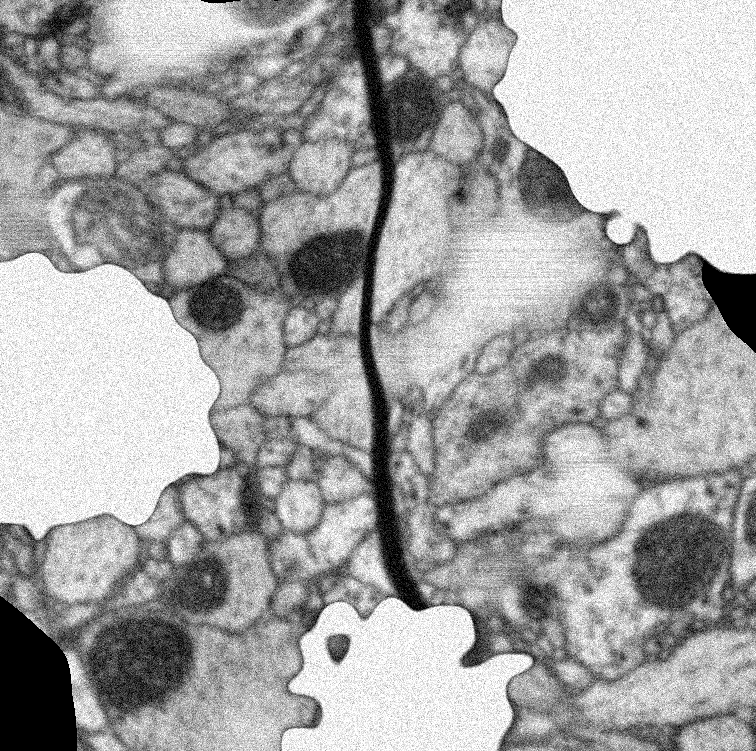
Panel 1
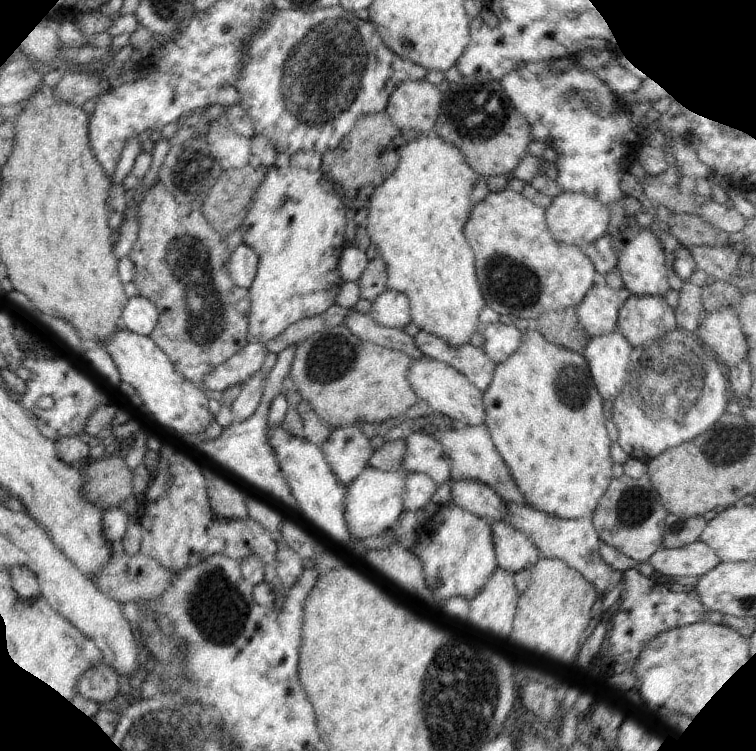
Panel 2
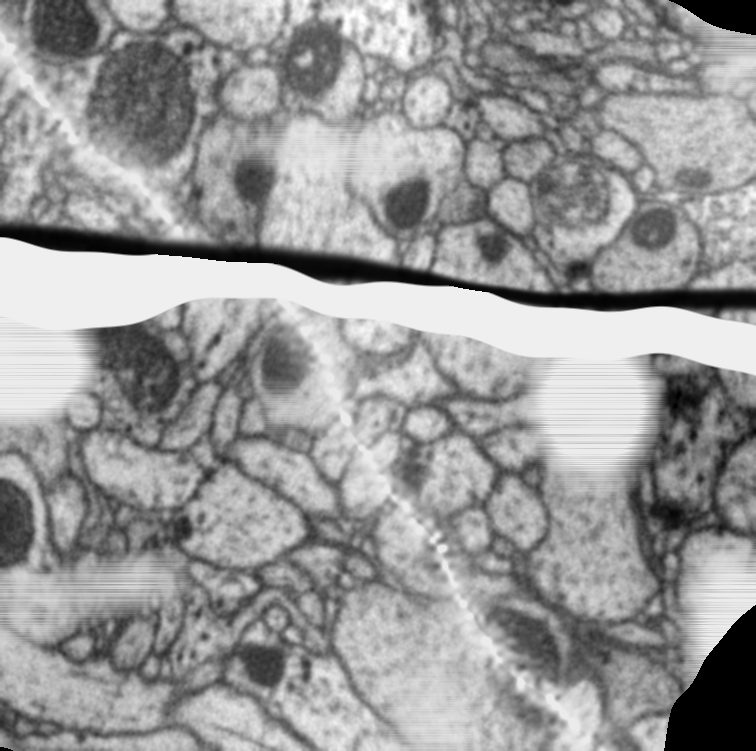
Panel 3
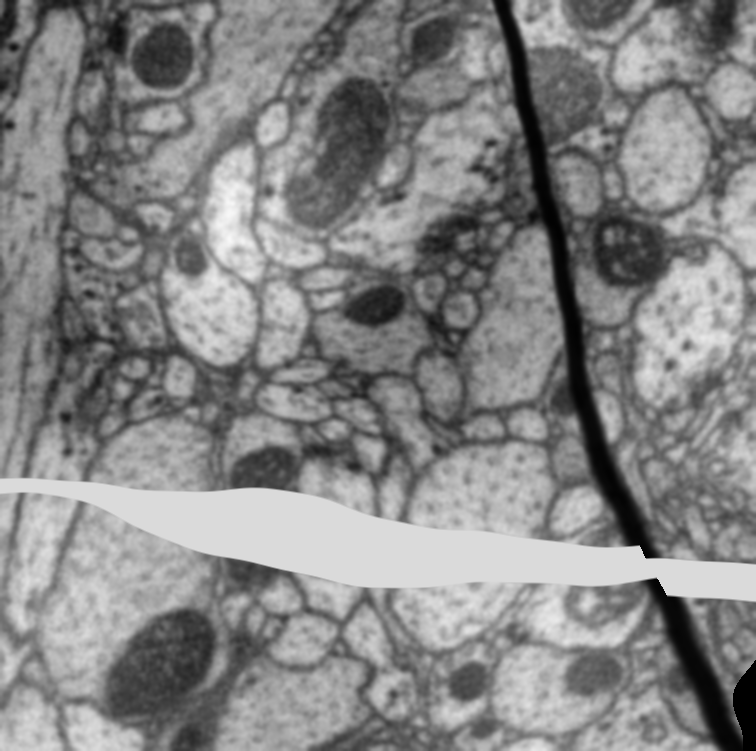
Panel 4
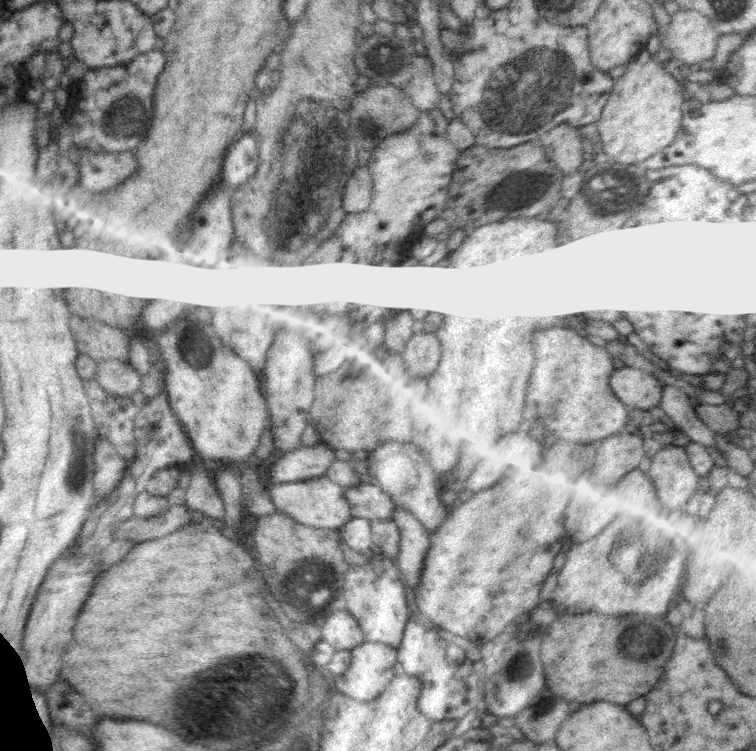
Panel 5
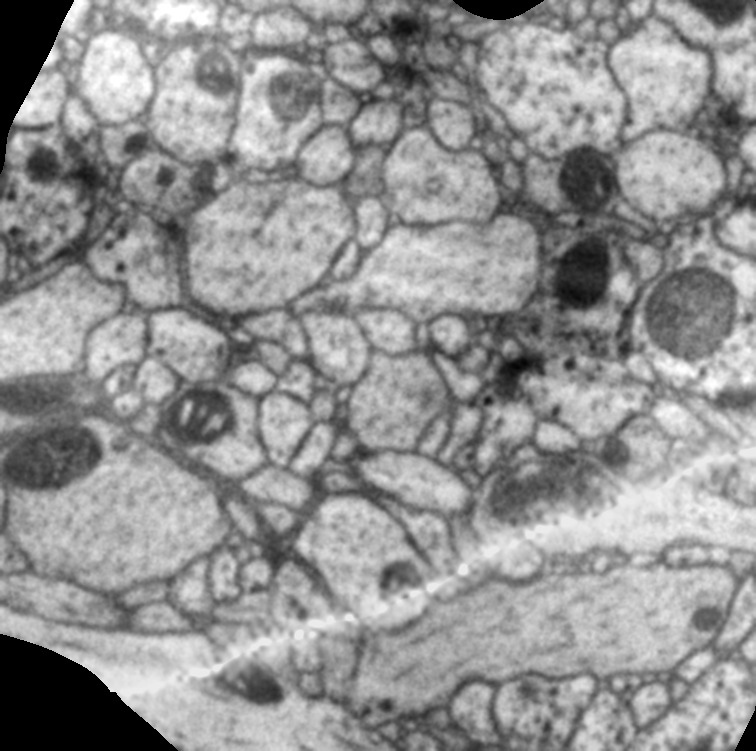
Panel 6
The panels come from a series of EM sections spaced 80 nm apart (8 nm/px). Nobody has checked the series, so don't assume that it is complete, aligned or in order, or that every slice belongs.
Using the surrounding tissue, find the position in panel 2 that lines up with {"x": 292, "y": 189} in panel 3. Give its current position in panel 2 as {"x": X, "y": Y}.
{"x": 413, "y": 190}

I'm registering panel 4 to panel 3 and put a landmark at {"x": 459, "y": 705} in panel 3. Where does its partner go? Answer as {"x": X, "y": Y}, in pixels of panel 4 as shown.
{"x": 116, "y": 604}

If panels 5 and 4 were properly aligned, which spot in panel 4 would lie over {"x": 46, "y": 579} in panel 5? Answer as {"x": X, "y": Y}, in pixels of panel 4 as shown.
{"x": 36, "y": 465}

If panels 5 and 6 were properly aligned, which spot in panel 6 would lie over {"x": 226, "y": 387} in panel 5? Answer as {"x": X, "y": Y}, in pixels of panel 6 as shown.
{"x": 373, "y": 537}

